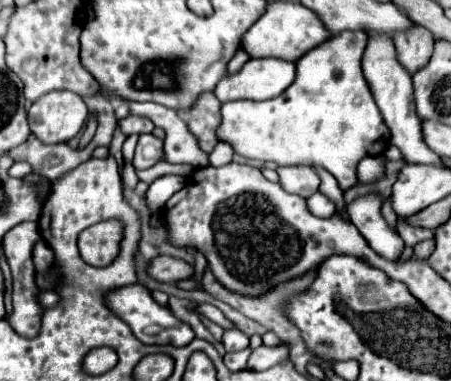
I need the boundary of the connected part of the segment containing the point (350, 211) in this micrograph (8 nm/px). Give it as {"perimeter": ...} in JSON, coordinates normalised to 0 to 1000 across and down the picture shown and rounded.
{"perimeter":[[[836,501],[800,512],[769,533],[769,564],[800,617],[823,638],[823,654],[840,659],[840,669],[854,669],[858,680],[880,680],[898,654],[898,638],[845,564],[845,533],[849,517]]]}

